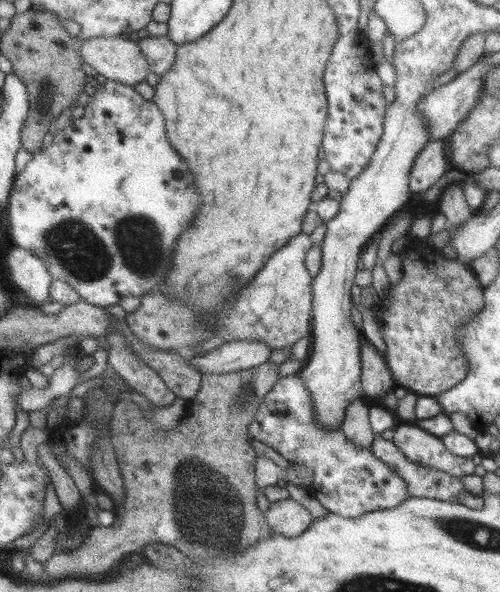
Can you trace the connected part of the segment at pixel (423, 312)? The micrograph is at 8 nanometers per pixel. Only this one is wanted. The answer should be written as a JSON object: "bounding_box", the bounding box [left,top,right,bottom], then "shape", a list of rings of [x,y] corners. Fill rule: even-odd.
{"bounding_box":[377,235,484,397],"shape":[[[410,235],[408,238],[409,243],[398,254],[401,261],[401,279],[396,285],[390,285],[388,294],[391,292],[392,301],[388,307],[383,306],[383,303],[379,304],[381,316],[377,320],[384,329],[382,335],[386,345],[384,361],[396,385],[404,387],[407,391],[416,392],[418,395],[435,397],[450,389],[466,373],[467,361],[454,334],[459,325],[468,323],[484,307],[484,288],[470,267],[455,259],[446,259],[442,255],[429,255],[425,253],[429,247],[425,239]]]}

